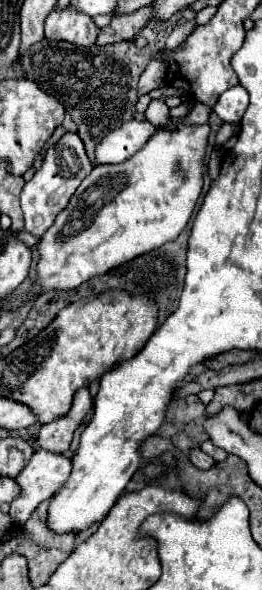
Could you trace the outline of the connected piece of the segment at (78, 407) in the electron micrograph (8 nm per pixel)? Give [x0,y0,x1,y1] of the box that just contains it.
[37,386,93,454]

